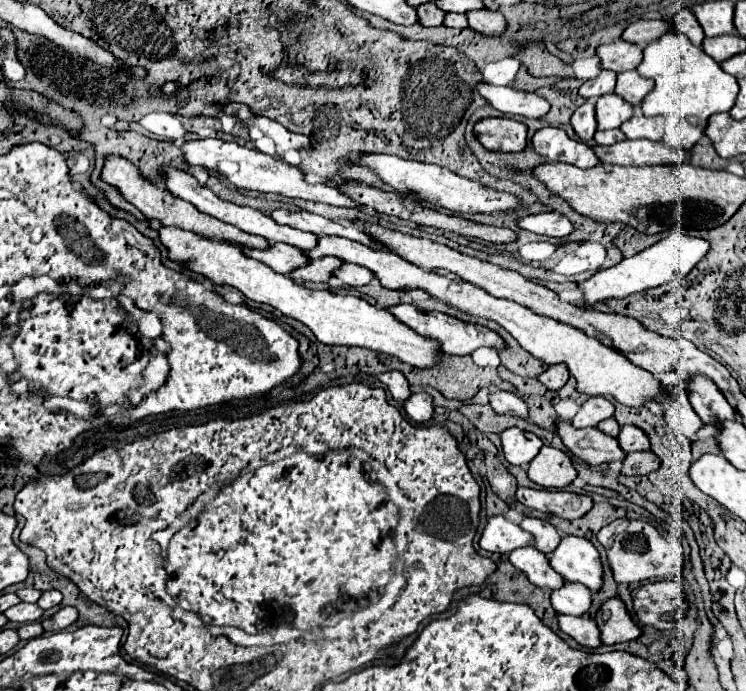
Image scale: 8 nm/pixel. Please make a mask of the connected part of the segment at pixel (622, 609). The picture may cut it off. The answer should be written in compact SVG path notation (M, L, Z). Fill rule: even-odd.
M616 597L602 605L600 613L596 615L596 623L602 631L602 639L606 645L616 645L624 641L634 641L642 635L640 625L636 625L626 611L626 605Z

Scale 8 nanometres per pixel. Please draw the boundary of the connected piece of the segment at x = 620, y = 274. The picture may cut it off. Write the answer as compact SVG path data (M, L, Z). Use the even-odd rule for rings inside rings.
M674 233L668 235L666 239L654 243L652 247L636 253L634 257L622 259L618 265L608 267L608 269L600 269L598 273L594 273L588 281L580 283L580 289L584 291L584 299L588 305L606 301L606 299L620 299L620 297L628 297L632 293L640 293L644 289L652 289L670 281L676 281L684 275L688 275L694 265L708 253L710 243L700 239L700 237L690 237L684 233Z

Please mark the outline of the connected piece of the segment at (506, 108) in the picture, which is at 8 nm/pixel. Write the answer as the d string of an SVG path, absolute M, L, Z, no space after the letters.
M482 83L478 91L494 109L502 113L542 119L550 111L550 103L536 93L518 91L512 87L494 87L488 83Z

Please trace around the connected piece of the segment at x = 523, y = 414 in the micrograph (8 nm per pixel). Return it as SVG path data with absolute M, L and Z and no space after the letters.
M508 391L490 393L490 405L498 413L506 413L506 415L516 415L520 419L528 419L528 405L514 393L508 393Z

